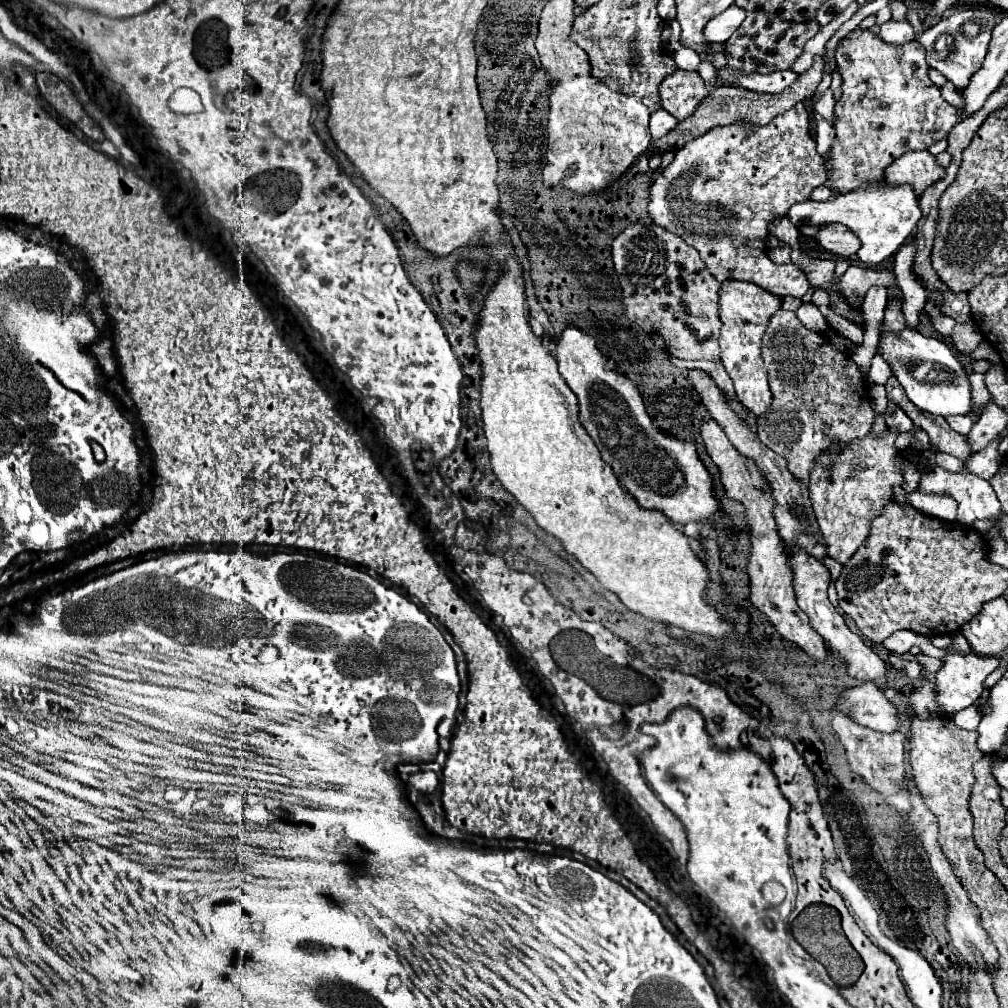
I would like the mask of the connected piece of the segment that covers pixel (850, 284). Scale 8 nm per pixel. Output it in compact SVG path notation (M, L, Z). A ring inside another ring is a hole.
M850 266L846 276L840 278L840 286L844 290L844 294L852 300L856 300L858 296L864 296L868 292L870 286L896 286L896 278L892 270L876 270L876 268L862 268L862 266Z

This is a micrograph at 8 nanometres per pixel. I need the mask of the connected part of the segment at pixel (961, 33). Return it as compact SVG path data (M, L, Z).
M968 8L968 10L956 12L944 20L940 20L936 26L918 34L916 40L926 50L928 66L938 70L940 74L944 74L950 82L954 82L954 86L964 88L970 82L970 76L974 76L974 72L978 72L978 68L982 66L994 24L996 24L994 14L990 10Z

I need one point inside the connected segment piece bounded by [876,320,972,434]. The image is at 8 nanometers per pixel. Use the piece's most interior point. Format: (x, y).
(947, 393)

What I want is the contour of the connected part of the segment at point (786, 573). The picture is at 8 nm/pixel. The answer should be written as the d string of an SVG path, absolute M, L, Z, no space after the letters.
M714 420L704 422L702 440L706 444L708 456L712 458L712 462L720 470L720 482L724 486L726 496L730 500L742 502L744 510L746 510L748 534L750 534L750 546L752 546L750 558L748 558L748 578L750 578L750 602L752 602L752 606L758 608L770 620L770 624L776 628L776 632L784 640L796 644L806 654L810 654L814 660L824 662L826 654L828 654L828 648L826 648L822 636L816 634L810 628L806 614L796 604L794 588L792 588L792 582L790 582L792 580L790 564L786 560L786 552L782 550L782 540L778 536L778 528L776 528L776 522L774 522L774 516L772 516L774 500L772 500L772 494L770 494L770 488L768 488L766 480L762 478L762 472L758 472L758 468L752 460L746 460L736 452L736 448L726 438L724 430Z

